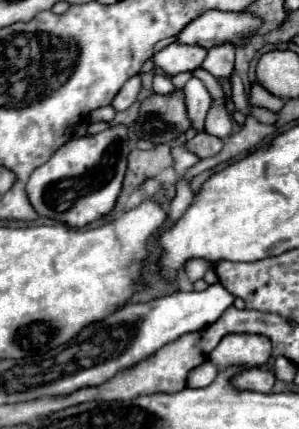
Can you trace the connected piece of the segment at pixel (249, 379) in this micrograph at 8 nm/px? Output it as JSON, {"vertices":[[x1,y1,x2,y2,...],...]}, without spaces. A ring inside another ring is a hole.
{"vertices":[[248,369,248,371,232,377,230,383,234,387,238,387,238,389,270,393,274,383,276,383,276,375,272,371,268,371,268,369]]}

